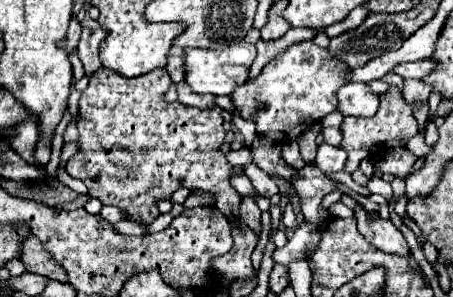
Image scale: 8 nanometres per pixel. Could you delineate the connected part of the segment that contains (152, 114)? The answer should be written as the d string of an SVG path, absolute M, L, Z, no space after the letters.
M97 69L91 79L89 87L83 91L79 99L79 143L81 149L67 161L67 173L71 177L81 179L91 197L99 197L103 205L117 205L129 213L129 219L151 223L159 217L159 209L155 203L169 199L179 187L189 189L213 189L217 195L217 209L225 213L231 221L239 217L241 197L231 191L229 173L231 165L227 163L225 155L219 151L223 143L225 129L221 109L197 109L187 105L169 105L163 95L171 87L171 79L165 69L155 69L141 77L121 77L111 69Z

